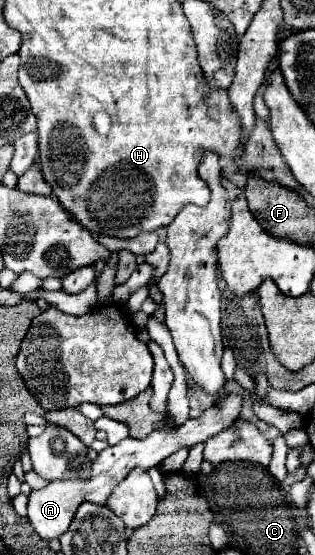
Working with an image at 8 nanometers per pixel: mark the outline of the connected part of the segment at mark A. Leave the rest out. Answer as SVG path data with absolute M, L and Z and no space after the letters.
M225 395L223 401L219 401L219 405L207 409L201 413L201 417L197 419L189 419L187 423L173 427L169 431L153 431L151 435L147 435L145 439L133 439L127 437L123 439L119 445L115 447L107 447L105 451L101 451L97 455L97 459L93 461L93 471L91 477L85 481L53 481L47 487L39 489L39 491L31 491L29 495L29 515L27 519L31 521L33 529L37 531L37 535L41 539L59 539L67 529L69 523L77 511L77 507L83 501L95 501L95 503L105 503L107 497L111 495L113 487L117 483L121 483L127 473L135 467L143 467L143 469L151 469L157 467L165 457L169 457L171 453L187 447L195 447L197 443L207 441L209 437L217 435L219 431L231 427L231 423L239 417L239 409L241 409L241 397L239 395Z

